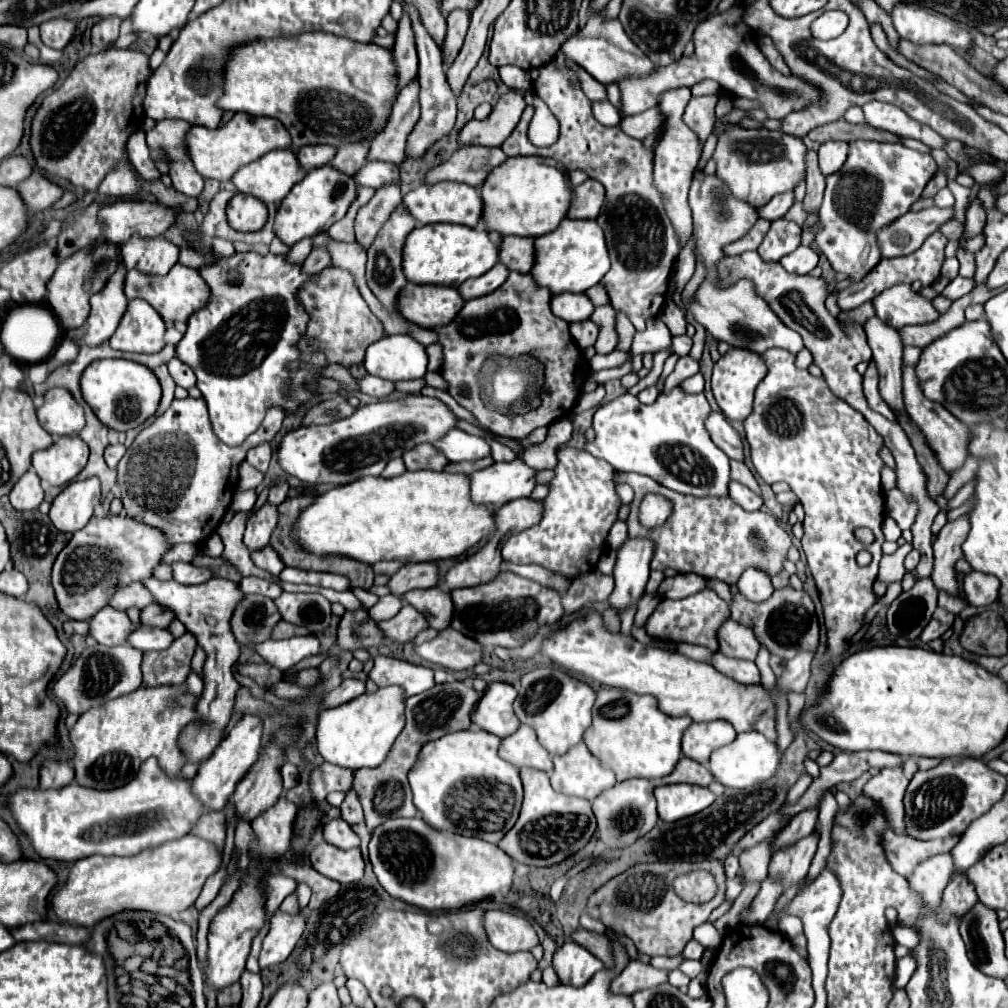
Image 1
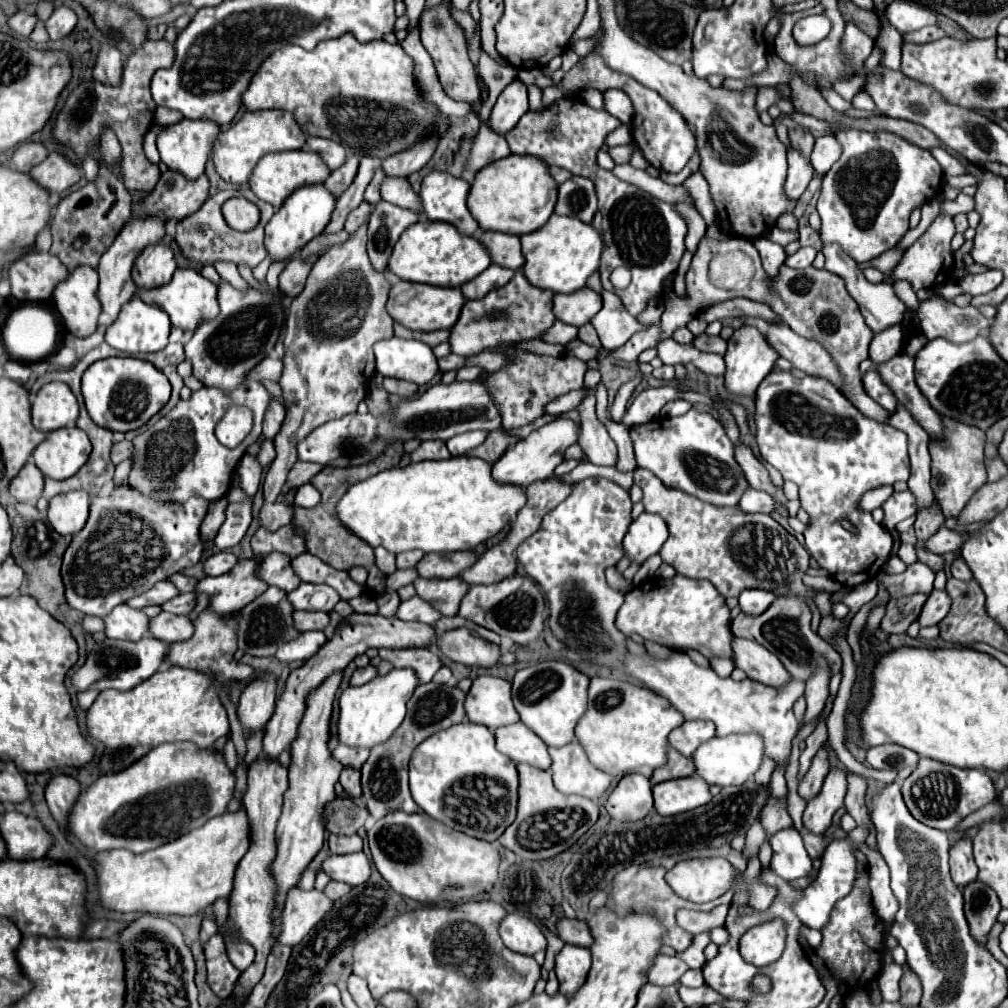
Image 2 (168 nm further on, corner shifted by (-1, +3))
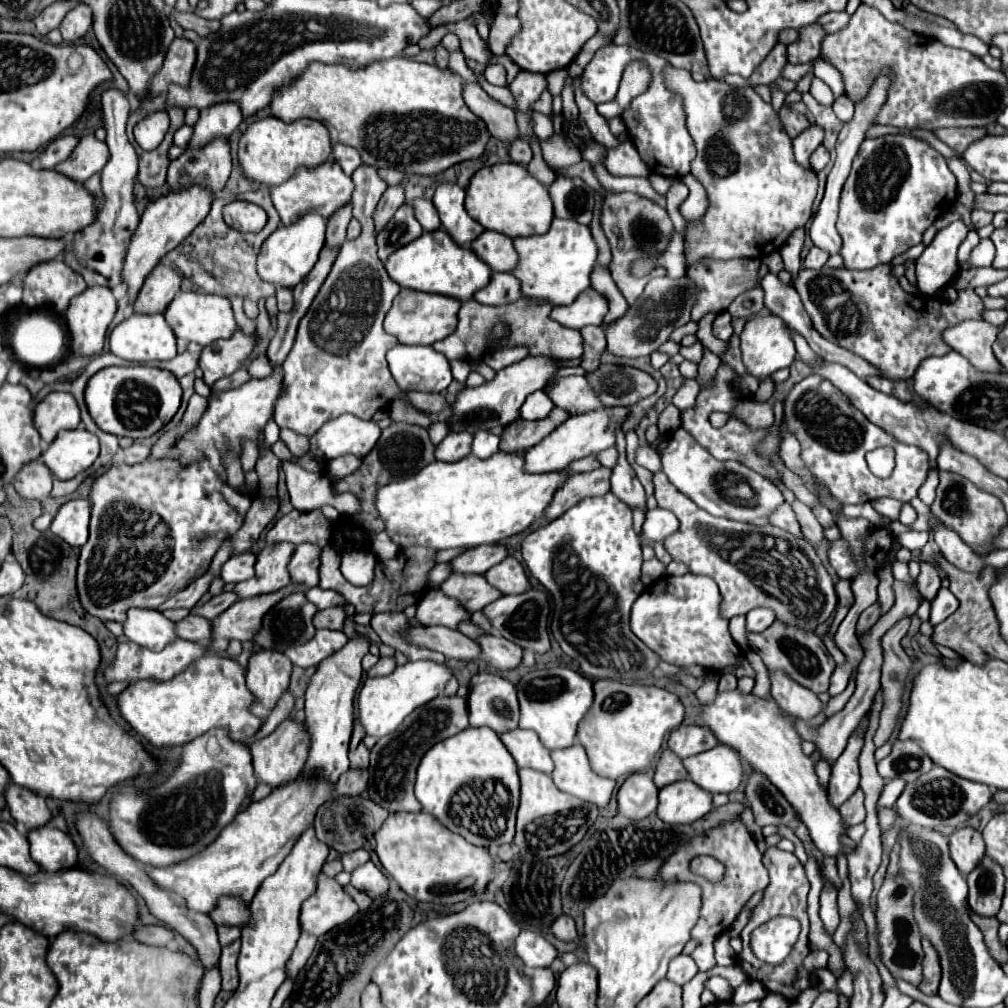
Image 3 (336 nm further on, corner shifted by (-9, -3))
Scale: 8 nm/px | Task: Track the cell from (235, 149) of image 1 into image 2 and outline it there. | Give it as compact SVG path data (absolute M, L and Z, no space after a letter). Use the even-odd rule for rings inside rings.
M247 111L227 131L221 131L213 143L213 161L217 173L235 185L243 185L251 179L251 173L261 157L275 151L303 149L307 135L297 125L291 111Z

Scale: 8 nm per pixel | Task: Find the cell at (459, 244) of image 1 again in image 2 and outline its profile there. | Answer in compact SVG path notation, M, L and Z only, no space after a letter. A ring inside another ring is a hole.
M417 221L395 243L387 263L387 271L405 281L439 287L461 287L463 283L475 279L475 275L485 271L489 265L491 259L475 237L459 235L459 231L455 231L455 227L451 227L449 223Z

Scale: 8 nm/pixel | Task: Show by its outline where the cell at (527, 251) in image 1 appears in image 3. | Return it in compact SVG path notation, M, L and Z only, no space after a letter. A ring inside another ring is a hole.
M483 231L471 243L471 249L493 271L511 273L517 267L517 263L519 263L519 255L517 255L517 251L513 247L513 239L505 237L503 233L497 233L497 231Z

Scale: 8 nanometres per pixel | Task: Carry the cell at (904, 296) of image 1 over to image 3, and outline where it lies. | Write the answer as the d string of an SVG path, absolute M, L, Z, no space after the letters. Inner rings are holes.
M967 319L959 325L947 327L943 331L943 341L963 357L971 361L979 371L999 371L1001 365L993 355L991 345L997 339L1001 327L991 325L983 319Z

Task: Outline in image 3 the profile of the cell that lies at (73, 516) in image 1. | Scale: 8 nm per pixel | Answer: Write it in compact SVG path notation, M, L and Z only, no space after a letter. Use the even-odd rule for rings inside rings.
M87 499L67 501L51 523L51 531L71 547L81 547L89 535L91 503Z

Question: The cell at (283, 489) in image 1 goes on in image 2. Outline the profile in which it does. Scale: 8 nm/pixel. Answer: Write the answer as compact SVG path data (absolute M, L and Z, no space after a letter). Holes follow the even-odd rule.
M297 461L297 463L293 465L293 469L289 471L287 483L285 483L285 487L283 487L283 491L281 491L281 493L285 495L291 487L301 487L301 485L309 483L309 481L311 481L311 477L315 477L321 469L323 469L323 465L319 465L319 463L305 463L305 461Z

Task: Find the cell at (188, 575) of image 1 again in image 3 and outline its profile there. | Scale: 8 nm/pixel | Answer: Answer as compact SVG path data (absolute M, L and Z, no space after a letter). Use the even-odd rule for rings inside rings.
M239 553L233 555L227 563L221 567L221 579L225 583L239 583L245 579L251 579L255 575L255 555L253 553Z

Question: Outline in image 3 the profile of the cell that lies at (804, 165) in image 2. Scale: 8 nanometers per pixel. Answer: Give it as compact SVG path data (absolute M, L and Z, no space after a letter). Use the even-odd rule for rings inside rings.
M809 125L799 137L793 139L793 155L795 155L795 161L801 167L811 169L811 165L809 165L811 153L821 145L821 141L823 141L823 129L817 127L817 125Z

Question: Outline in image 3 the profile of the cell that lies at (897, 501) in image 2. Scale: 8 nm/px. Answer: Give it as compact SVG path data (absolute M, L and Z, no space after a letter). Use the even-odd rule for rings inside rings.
M881 497L881 499L871 501L871 505L879 515L885 515L891 521L897 521L901 507L903 507L903 501L897 501L897 499L891 499L891 497Z

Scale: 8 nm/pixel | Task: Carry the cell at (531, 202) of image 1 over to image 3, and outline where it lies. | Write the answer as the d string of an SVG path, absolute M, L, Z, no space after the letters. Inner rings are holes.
M499 163L479 169L467 187L465 209L485 229L499 231L513 239L547 233L555 217L549 189L519 163Z

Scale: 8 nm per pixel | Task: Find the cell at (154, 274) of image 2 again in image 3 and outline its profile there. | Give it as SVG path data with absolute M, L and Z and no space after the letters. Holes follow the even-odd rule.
M159 263L151 275L145 279L133 309L135 313L163 313L165 305L171 303L171 299L181 289L181 275L167 267L165 263Z

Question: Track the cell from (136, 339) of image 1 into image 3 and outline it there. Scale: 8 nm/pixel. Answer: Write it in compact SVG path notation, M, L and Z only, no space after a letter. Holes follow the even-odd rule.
M133 313L125 321L121 321L109 335L111 353L115 353L121 359L133 361L133 363L147 363L147 361L163 361L173 359L177 355L175 345L175 333L171 325L167 325L165 317L161 313L145 315L145 313Z

